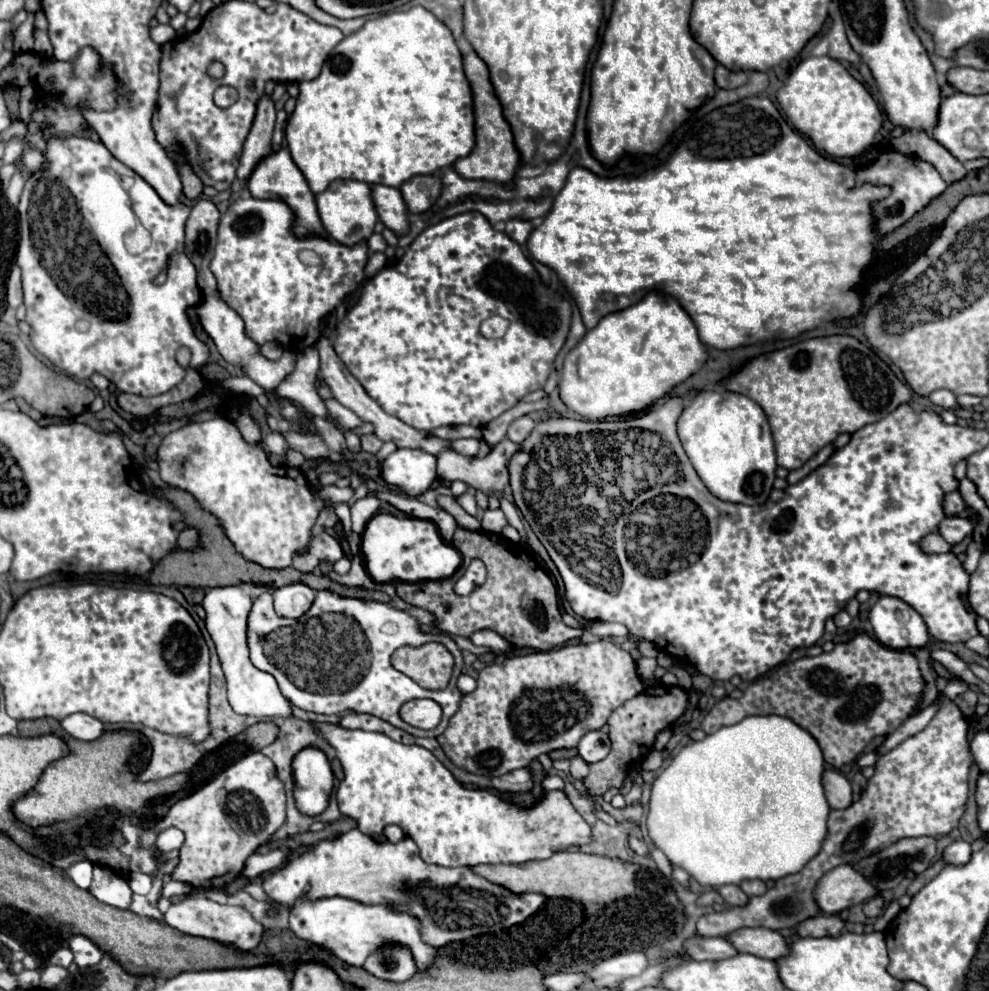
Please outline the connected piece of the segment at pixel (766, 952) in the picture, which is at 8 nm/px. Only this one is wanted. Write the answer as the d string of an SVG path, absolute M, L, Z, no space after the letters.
M738 928L724 936L738 952L748 952L760 958L778 960L788 954L788 942L768 928Z

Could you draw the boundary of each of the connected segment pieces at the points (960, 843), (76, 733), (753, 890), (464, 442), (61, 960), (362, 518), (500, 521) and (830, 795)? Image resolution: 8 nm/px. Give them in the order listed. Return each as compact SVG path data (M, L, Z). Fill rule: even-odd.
M954 840L942 852L944 864L952 864L952 866L964 866L964 864L968 864L970 856L972 856L972 848L964 840Z
M70 714L60 724L76 740L86 740L88 742L88 740L96 740L104 734L102 722L88 716L88 714Z
M746 880L744 884L740 884L740 888L748 894L748 896L760 896L766 892L766 884L762 880Z
M460 438L460 440L452 440L450 448L462 456L476 456L480 450L480 444L476 438Z
M60 948L60 950L56 950L54 954L52 954L52 958L50 958L50 962L52 964L58 964L58 966L62 966L62 968L68 968L70 964L72 964L72 952L70 952L70 948Z
M362 498L358 500L356 504L352 504L352 530L364 530L366 528L366 522L378 512L378 506L380 506L380 500L378 498Z
M486 510L484 516L482 516L482 528L486 532L500 532L504 526L506 526L506 516L502 510Z
M826 770L822 778L826 798L832 810L844 810L852 804L852 788L850 782L836 770Z

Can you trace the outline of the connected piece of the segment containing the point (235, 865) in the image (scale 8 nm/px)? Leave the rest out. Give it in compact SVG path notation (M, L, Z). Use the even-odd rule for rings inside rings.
M252 751L243 756L236 764L228 766L220 776L208 782L204 788L192 796L176 802L170 812L156 824L156 830L166 830L170 826L180 828L186 834L184 846L180 848L180 864L176 866L172 878L188 882L194 888L212 888L232 882L244 868L246 858L262 846L286 820L286 792L276 774L274 762L262 752Z

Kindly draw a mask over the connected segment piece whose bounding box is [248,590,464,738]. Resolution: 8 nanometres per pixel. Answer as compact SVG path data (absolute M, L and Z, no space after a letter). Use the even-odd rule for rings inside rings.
M319 590L310 612L302 616L302 626L288 626L272 608L272 596L260 594L248 616L248 646L250 660L256 668L270 672L282 694L298 708L316 714L338 714L344 710L378 716L396 728L414 736L440 736L448 726L450 716L460 704L462 692L456 688L456 678L462 674L462 652L446 634L422 634L418 622L404 610L396 610L382 602L364 602ZM426 642L440 642L454 656L454 672L448 686L440 692L420 688L406 674L390 664L390 656L400 646L422 646ZM412 698L432 698L442 708L442 720L434 730L420 730L400 720L400 706Z

